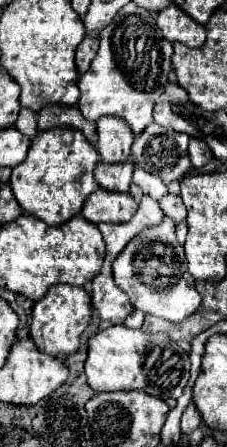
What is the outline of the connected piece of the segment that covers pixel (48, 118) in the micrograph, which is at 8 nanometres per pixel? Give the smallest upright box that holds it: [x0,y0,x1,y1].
[38,104,96,142]

